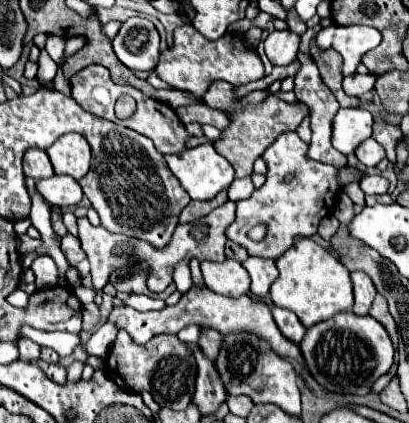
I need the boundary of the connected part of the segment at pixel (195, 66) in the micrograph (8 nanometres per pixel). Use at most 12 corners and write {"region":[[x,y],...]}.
{"region":[[185,23],[155,73],[203,97],[213,81],[263,77],[244,34],[216,41]]}

